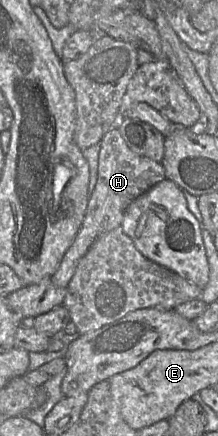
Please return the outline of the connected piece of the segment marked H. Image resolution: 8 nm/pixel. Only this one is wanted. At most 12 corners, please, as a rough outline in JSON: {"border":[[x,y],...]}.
{"border":[[117,123],[100,146],[98,178],[74,242],[51,276],[68,286],[96,239],[166,178],[130,150]]}

